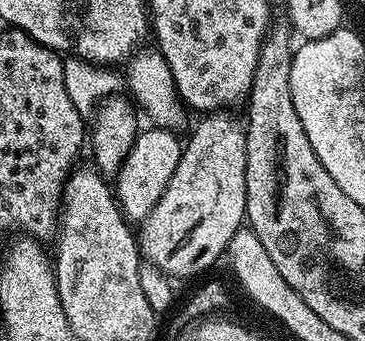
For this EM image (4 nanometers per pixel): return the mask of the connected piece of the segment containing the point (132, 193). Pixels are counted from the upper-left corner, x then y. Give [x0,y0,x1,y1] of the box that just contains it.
[115,128,182,220]

